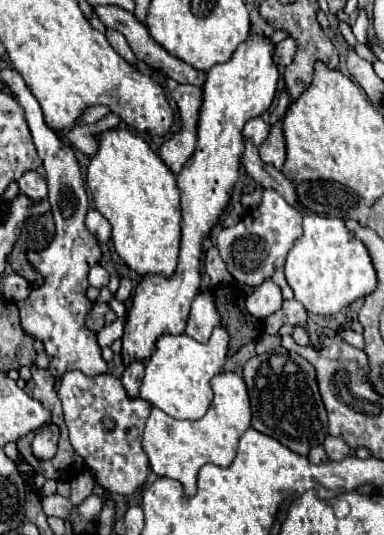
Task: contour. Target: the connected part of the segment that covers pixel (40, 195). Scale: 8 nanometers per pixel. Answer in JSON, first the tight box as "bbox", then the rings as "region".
{"bbox":[18,171,48,201],"region":[[[26,171],[18,179],[18,185],[20,185],[20,191],[26,193],[28,197],[34,197],[34,201],[42,201],[42,199],[48,197],[46,179],[38,171]]]}

